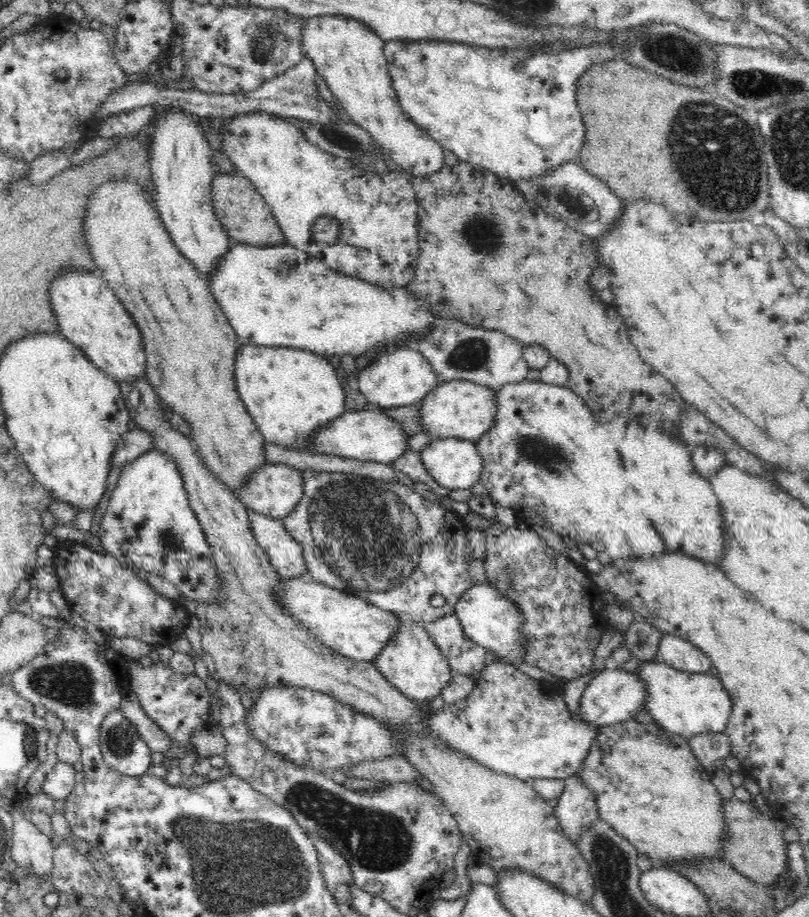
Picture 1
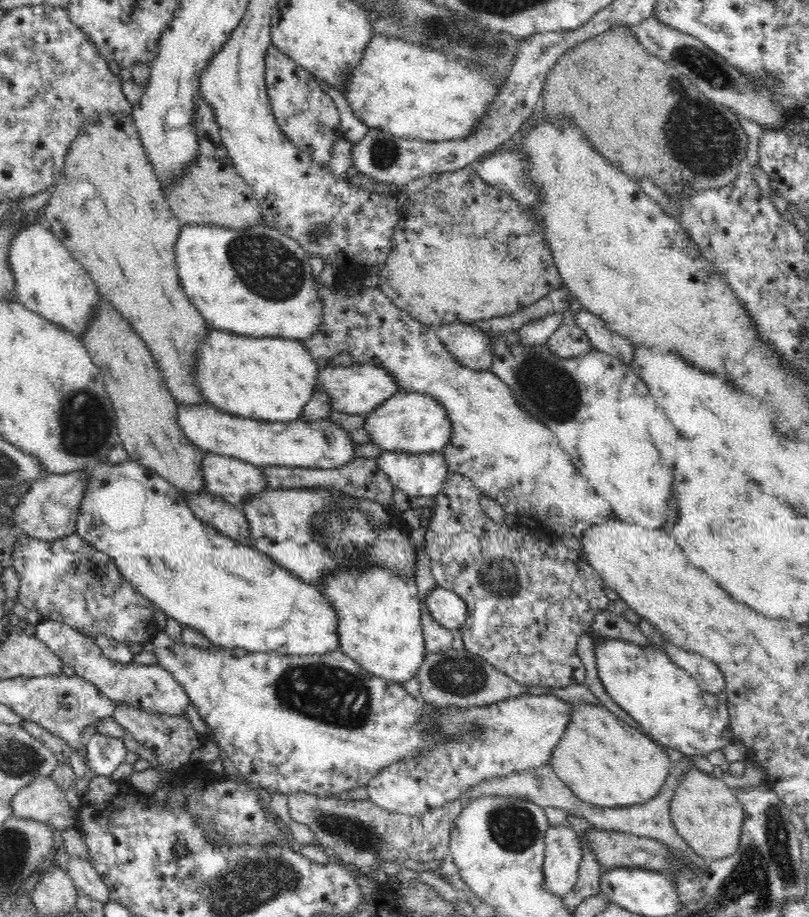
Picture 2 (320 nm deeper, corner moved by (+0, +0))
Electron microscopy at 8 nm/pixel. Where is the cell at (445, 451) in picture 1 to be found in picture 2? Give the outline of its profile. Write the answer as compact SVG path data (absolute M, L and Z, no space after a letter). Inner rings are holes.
M384 451L376 458L382 471L388 473L394 491L399 489L408 496L434 497L443 490L450 473L444 455L440 451L422 454L401 453L400 451Z

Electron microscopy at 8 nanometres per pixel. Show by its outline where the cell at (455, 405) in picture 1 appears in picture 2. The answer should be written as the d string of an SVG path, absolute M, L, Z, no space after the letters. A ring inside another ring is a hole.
M398 391L365 415L370 443L384 451L422 454L441 451L450 440L453 428L447 410L435 398L419 392Z

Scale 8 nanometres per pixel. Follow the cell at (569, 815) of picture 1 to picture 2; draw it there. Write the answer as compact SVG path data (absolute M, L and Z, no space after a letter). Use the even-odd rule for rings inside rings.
M550 824L545 845L544 886L556 896L566 896L576 886L584 856L578 834L569 825Z

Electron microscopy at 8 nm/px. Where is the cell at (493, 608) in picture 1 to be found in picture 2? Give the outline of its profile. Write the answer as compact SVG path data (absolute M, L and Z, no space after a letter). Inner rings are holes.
M438 587L426 596L426 606L430 616L449 631L461 629L468 618L466 603L452 590Z

